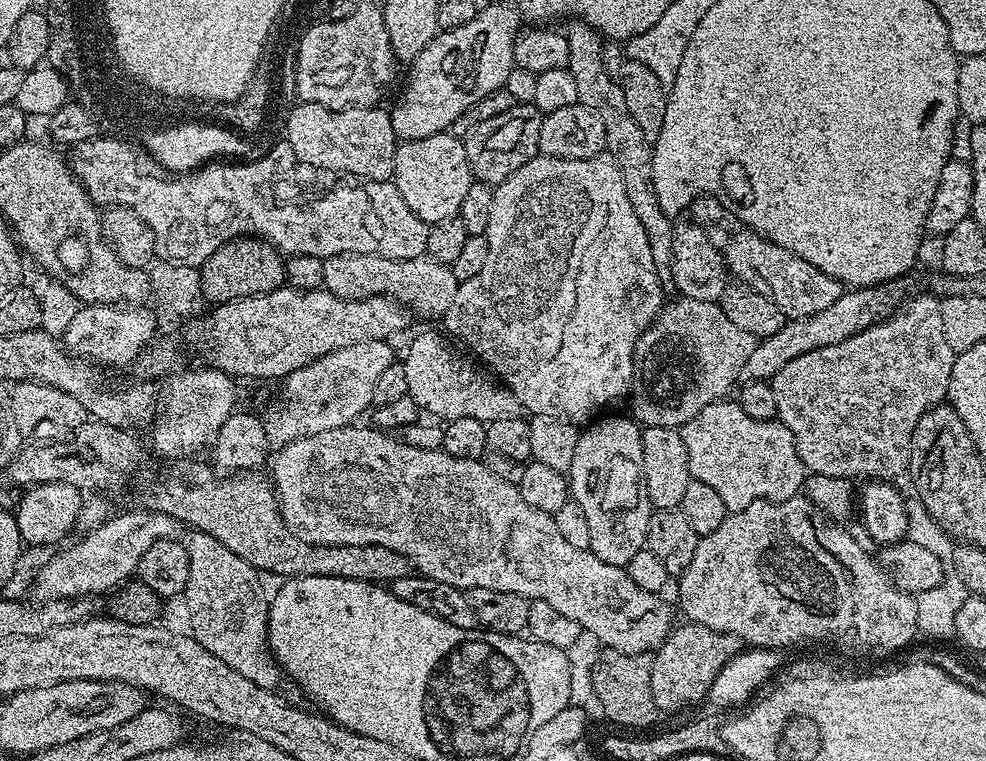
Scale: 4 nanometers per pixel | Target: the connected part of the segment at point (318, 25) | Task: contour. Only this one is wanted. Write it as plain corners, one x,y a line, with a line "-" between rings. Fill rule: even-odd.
357,3
350,14
313,23
300,39
296,64
296,94
305,104
317,104
340,112
343,108
375,108
396,76
398,61
386,34
383,11
372,4

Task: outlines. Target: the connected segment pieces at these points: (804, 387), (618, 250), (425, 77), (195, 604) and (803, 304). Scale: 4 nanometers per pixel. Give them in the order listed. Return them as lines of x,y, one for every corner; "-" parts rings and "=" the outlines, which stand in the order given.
935,295
916,296
913,300
905,299
897,307
896,311
886,320
873,325
861,332
855,332
852,337
839,342
838,345
822,346
786,362
786,366
778,370
776,376
772,377
770,383
774,390
774,402
778,402
776,411
780,423
787,426
790,434
794,434
794,446
798,458
802,458
805,469
817,476
843,476
845,478
857,478
856,476
868,476
864,478
875,478
880,482
892,482
903,472
909,471
908,459
912,453
912,432
918,426
918,418
926,414
936,404
945,403
952,377
952,367
956,361
957,353
953,352
950,342
946,342
946,334
942,330
942,310
940,300
=
601,154
589,160
563,160
553,156
536,155
533,160
526,162
526,166
522,166
522,170
514,170
510,178
495,185
494,206
490,206
490,226
486,235
488,238
486,263
478,274
474,274
474,278
457,283
454,302
450,302
442,317
445,328
443,331
449,337
457,336
473,352
471,355
481,365
489,364
493,368
491,371
499,377
504,387
512,391
514,398
518,398
525,413
558,416
573,422
581,422
580,420
588,422
597,414
608,410
603,408
618,403
623,396
625,399
629,395
632,383
632,355
636,343
640,335
652,325
652,319
664,307
666,295
664,296
665,289
656,273
654,254
650,254
650,238
638,214
634,214
630,198
626,198
626,185
622,182
622,174
614,158
=
492,4
481,7
476,17
466,26
458,26
449,32
441,31
418,54
418,58
411,65
408,72
408,81
396,100
396,105
390,108
392,125
397,137
401,141
417,140
432,136
434,132
443,132
462,114
465,108
474,106
474,102
486,98
488,92
493,92
504,87
505,76
510,75
513,70
512,55
514,54
514,42
518,35
516,28
516,12
507,8
504,4
=
195,530
187,533
186,547
190,558
190,578
182,601
188,607
190,634
214,658
222,658
226,666
250,678
254,686
275,692
286,684
280,663
268,646
269,593
264,593
261,573
234,550
226,550
218,538
=
751,230
733,231
729,244
722,249
724,262
728,265
729,273
739,283
748,284
758,294
766,294
782,310
788,320
810,318
837,302
842,293
839,280
830,278
830,274
822,274
818,266
810,266
802,258
790,254
782,246
770,242
766,237

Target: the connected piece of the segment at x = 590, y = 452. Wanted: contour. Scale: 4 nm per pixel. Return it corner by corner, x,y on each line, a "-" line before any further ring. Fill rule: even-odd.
624,415
625,417
607,416
600,418
605,418
605,420
597,419
589,423
581,431
578,446
574,446
574,462
566,475
570,481
571,499
576,500
578,506
582,506
582,510
586,513
586,522
590,525
592,553
602,558
602,562
607,564
627,566
630,558
634,558
634,554
638,554
645,547
646,526
650,522
654,509
648,502
644,472
640,468
642,462
641,425
627,415

